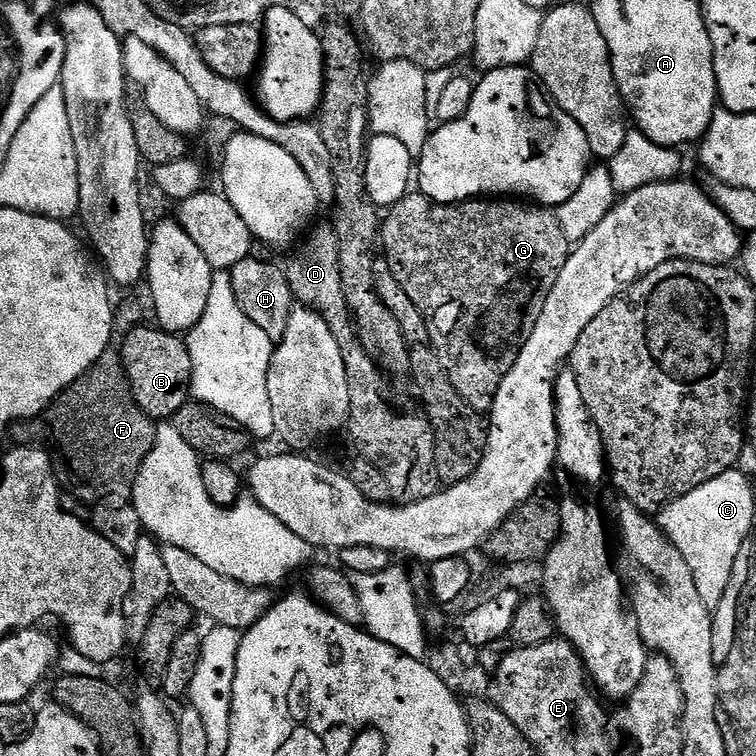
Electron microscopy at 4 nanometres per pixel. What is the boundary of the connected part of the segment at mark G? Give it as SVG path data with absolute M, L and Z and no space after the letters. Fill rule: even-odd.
M419 190L409 191L397 204L387 209L380 225L379 243L382 245L383 259L388 261L394 278L402 285L402 290L410 294L414 306L422 310L422 318L426 318L428 327L428 342L438 354L438 362L442 362L442 370L446 370L446 378L474 406L481 414L487 413L492 407L494 398L498 394L498 386L502 386L502 378L506 378L508 371L514 366L522 346L526 346L526 338L534 330L538 322L538 314L542 314L542 306L546 306L546 298L550 298L550 290L554 290L554 282L558 282L558 274L562 274L562 266L566 266L570 242L566 234L562 234L562 226L558 222L555 211L551 207L541 206L535 202L521 202L516 198L477 198L462 200L459 204L439 204L425 196Z

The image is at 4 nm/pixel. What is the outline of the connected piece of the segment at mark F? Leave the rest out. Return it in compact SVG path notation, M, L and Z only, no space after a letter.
M101 351L98 362L90 366L90 370L82 373L65 392L56 397L43 412L36 424L36 436L45 445L53 444L60 453L55 453L54 464L58 469L58 479L72 496L80 500L95 502L106 498L106 494L130 490L138 478L138 470L142 470L142 462L146 462L146 454L154 450L157 421L147 416L138 406L124 369L124 359L119 351Z

